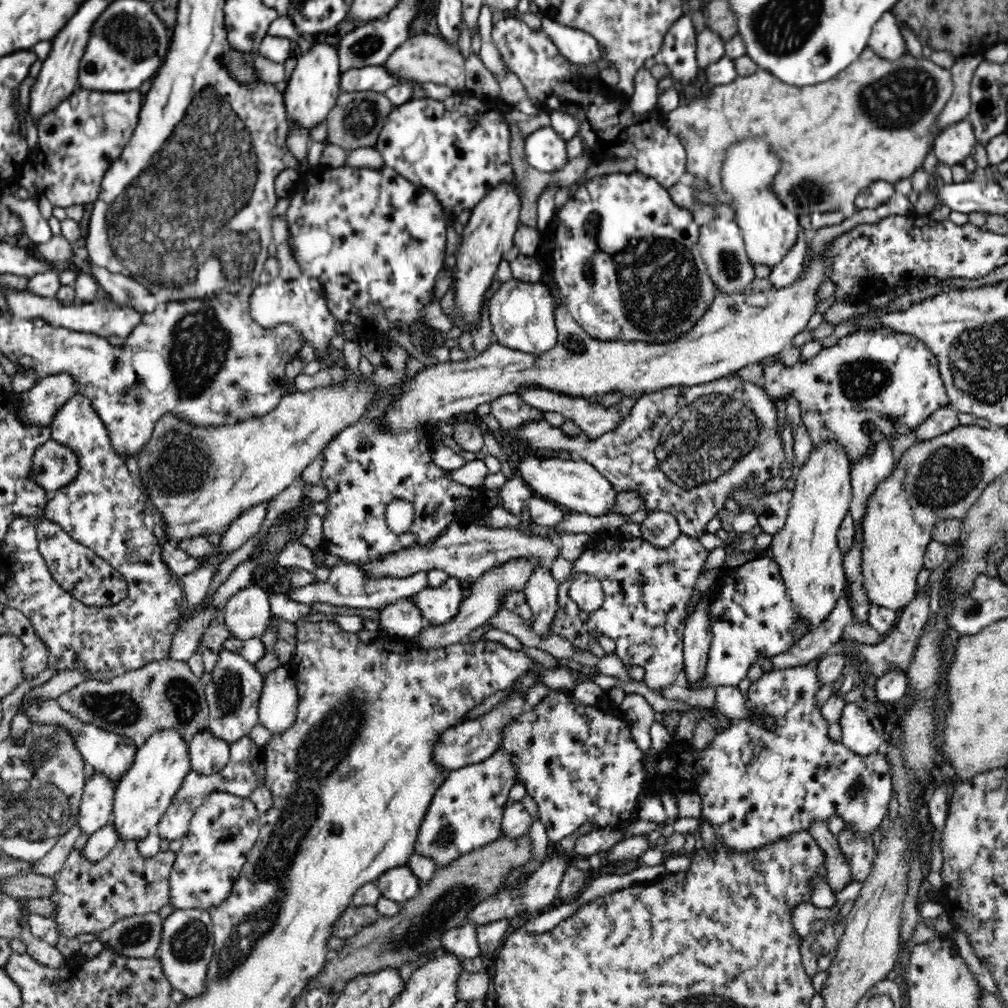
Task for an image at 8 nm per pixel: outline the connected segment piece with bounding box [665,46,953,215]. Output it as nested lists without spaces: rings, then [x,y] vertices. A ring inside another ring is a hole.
[[[867,46],[864,52],[861,52],[858,58],[850,65],[850,68],[846,68],[846,72],[834,76],[834,80],[828,80],[828,82],[822,82],[822,84],[814,84],[814,86],[810,86],[810,88],[800,88],[800,86],[790,86],[790,84],[786,84],[778,79],[778,77],[775,77],[774,73],[760,69],[748,76],[738,75],[736,80],[730,81],[728,84],[716,85],[710,94],[705,93],[703,97],[696,97],[694,102],[679,106],[675,110],[672,110],[672,112],[666,114],[667,119],[665,122],[670,133],[675,134],[684,145],[687,157],[687,173],[693,175],[694,178],[704,179],[704,181],[708,183],[708,186],[706,186],[704,190],[693,190],[692,188],[692,195],[698,202],[714,206],[715,202],[718,201],[718,203],[726,203],[726,205],[730,204],[731,206],[731,198],[723,191],[721,183],[722,173],[720,173],[722,166],[724,166],[722,160],[726,158],[726,156],[724,156],[724,154],[726,154],[726,148],[728,148],[732,142],[742,140],[744,136],[756,136],[756,138],[766,140],[766,142],[774,148],[774,152],[778,152],[778,156],[780,156],[780,160],[782,160],[782,168],[780,168],[780,172],[778,172],[776,180],[774,180],[772,189],[774,189],[774,193],[778,195],[778,199],[782,200],[784,207],[797,215],[814,214],[814,212],[826,214],[826,212],[838,211],[840,202],[855,202],[858,196],[860,196],[860,192],[864,192],[873,182],[885,180],[888,184],[894,185],[898,180],[904,180],[904,178],[910,179],[918,168],[923,167],[926,156],[935,145],[935,134],[933,134],[933,130],[931,129],[937,122],[939,115],[946,107],[952,94],[953,80],[951,71],[935,64],[930,58],[916,58],[906,51],[901,57],[890,61],[890,59],[882,59],[882,57],[876,55],[876,53]]]

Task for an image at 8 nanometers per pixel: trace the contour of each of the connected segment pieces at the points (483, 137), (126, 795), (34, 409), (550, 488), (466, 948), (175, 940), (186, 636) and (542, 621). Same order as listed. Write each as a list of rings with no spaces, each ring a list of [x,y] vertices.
[[[463,91],[444,101],[427,96],[421,100],[412,98],[405,104],[394,106],[378,136],[375,149],[382,154],[386,167],[410,182],[430,189],[444,207],[446,220],[450,217],[457,220],[464,209],[471,209],[472,212],[480,199],[497,184],[513,181],[515,174],[510,157],[510,138],[510,124],[502,120],[501,113],[494,106],[488,106],[485,99]]]
[[[164,729],[151,734],[146,742],[137,748],[133,763],[126,774],[116,782],[111,820],[118,831],[118,840],[136,841],[138,844],[156,830],[162,815],[190,770],[193,768],[190,764],[188,742],[182,739],[182,733],[174,729]]]
[[[56,374],[41,378],[29,390],[20,392],[18,417],[22,424],[49,425],[57,410],[78,393],[78,381],[72,374]]]
[[[526,452],[520,458],[518,472],[536,495],[567,506],[572,512],[586,513],[590,516],[606,515],[617,495],[609,480],[602,476],[594,465],[584,460],[565,460],[560,459],[559,456],[551,457]]]
[[[468,922],[462,927],[451,928],[442,934],[441,943],[445,950],[457,954],[460,958],[481,956],[476,938],[476,929],[480,924]]]
[[[201,908],[176,909],[162,923],[161,943],[157,956],[162,970],[174,989],[188,997],[201,995],[205,991],[208,963],[215,945],[214,925],[207,910]]]
[[[201,607],[192,614],[192,618],[186,618],[174,634],[170,653],[167,659],[186,662],[201,646],[204,632],[211,622],[217,617],[217,608]]]
[[[538,564],[535,570],[536,572],[532,572],[532,576],[528,578],[525,588],[525,598],[534,616],[530,626],[539,637],[548,637],[552,635],[549,628],[560,610],[559,584],[552,576],[551,567]]]

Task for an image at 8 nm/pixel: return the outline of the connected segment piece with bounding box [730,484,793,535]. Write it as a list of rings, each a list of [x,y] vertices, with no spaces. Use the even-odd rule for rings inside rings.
[[[763,484],[757,489],[744,489],[736,495],[731,495],[742,509],[743,514],[751,508],[757,517],[758,524],[766,534],[777,534],[786,524],[788,510],[790,510],[793,494],[788,489],[776,493],[763,491]]]

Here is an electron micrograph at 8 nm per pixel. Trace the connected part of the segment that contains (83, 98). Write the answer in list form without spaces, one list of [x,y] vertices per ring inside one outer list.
[[[76,90],[62,101],[54,112],[48,112],[40,117],[37,129],[39,140],[31,162],[37,174],[37,194],[47,198],[53,206],[68,208],[74,205],[84,205],[94,202],[100,192],[101,180],[105,178],[110,166],[122,155],[123,148],[129,144],[142,109],[139,90],[134,92],[97,92],[96,90]]]

